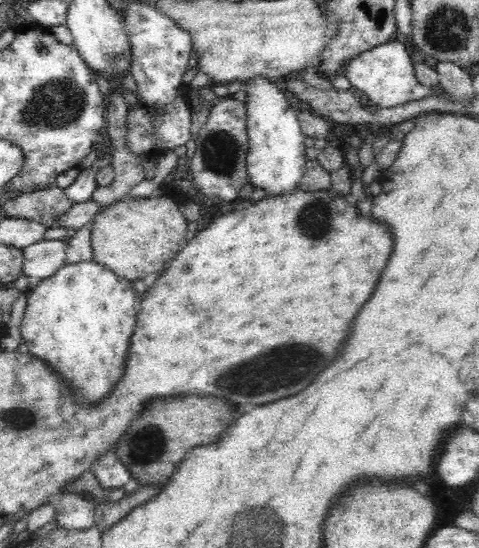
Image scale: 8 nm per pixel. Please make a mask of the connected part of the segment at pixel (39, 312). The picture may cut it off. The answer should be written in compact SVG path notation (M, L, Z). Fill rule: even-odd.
M93 260L66 263L56 274L44 278L30 289L27 302L20 326L24 350L58 370L62 380L74 392L76 402L98 404L110 396L126 368L126 350L139 314L140 298L131 283Z

